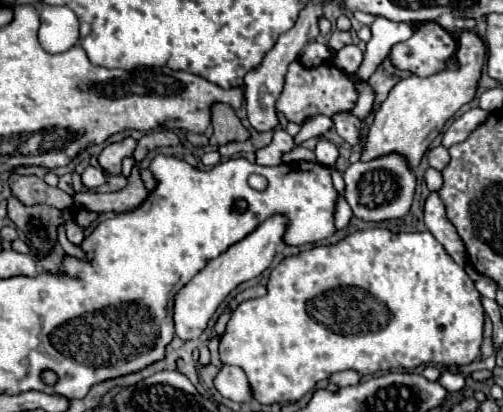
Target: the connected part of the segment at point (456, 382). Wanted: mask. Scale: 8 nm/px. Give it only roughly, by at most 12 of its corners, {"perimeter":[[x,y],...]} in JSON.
{"perimeter":[[445,372],[439,384],[449,392],[465,386],[465,376]]}

